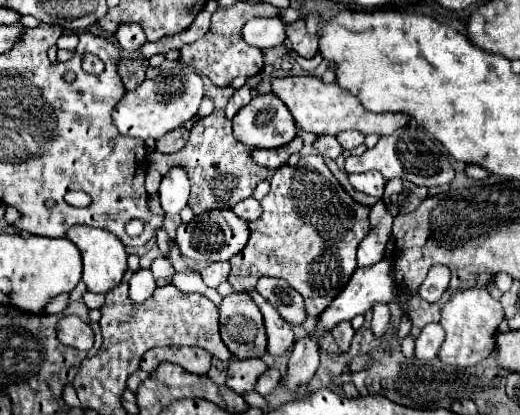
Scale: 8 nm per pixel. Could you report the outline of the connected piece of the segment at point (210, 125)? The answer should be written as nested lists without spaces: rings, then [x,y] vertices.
[[[214,110],[210,116],[194,122],[190,130],[190,140],[186,142],[184,150],[170,156],[152,150],[148,154],[148,160],[160,174],[166,174],[172,164],[184,166],[192,182],[188,206],[194,210],[194,214],[202,214],[214,208],[232,208],[236,202],[250,198],[256,184],[266,180],[268,170],[256,166],[252,158],[248,158],[250,150],[252,148],[236,142],[236,138],[232,136],[232,122],[224,116],[224,110]]]

